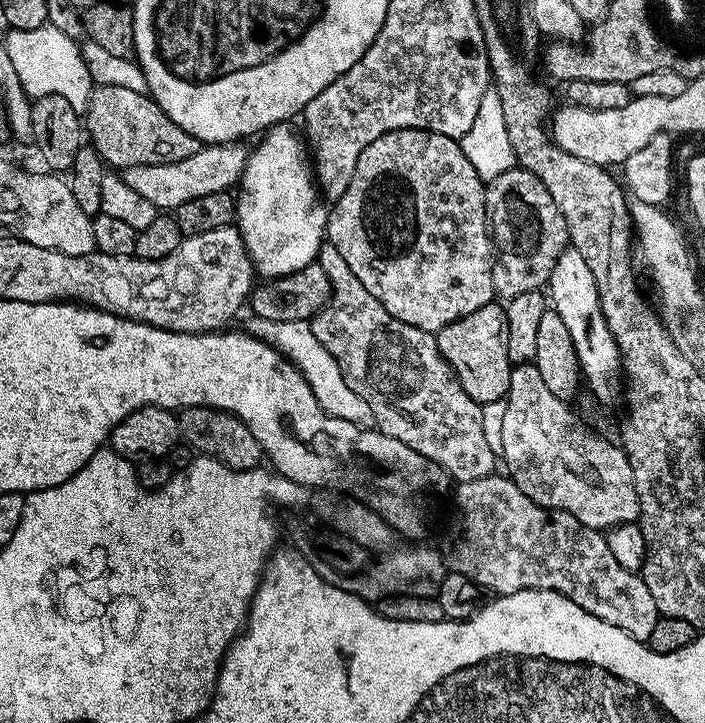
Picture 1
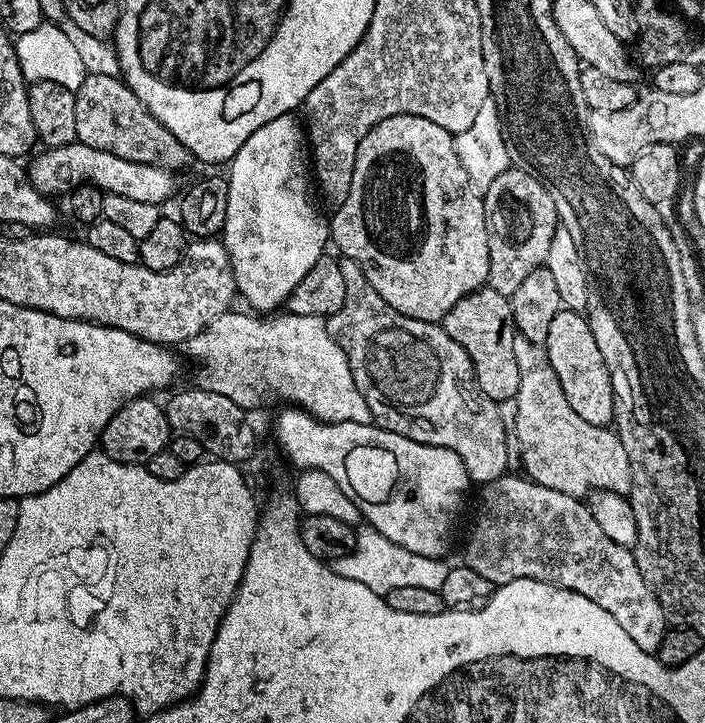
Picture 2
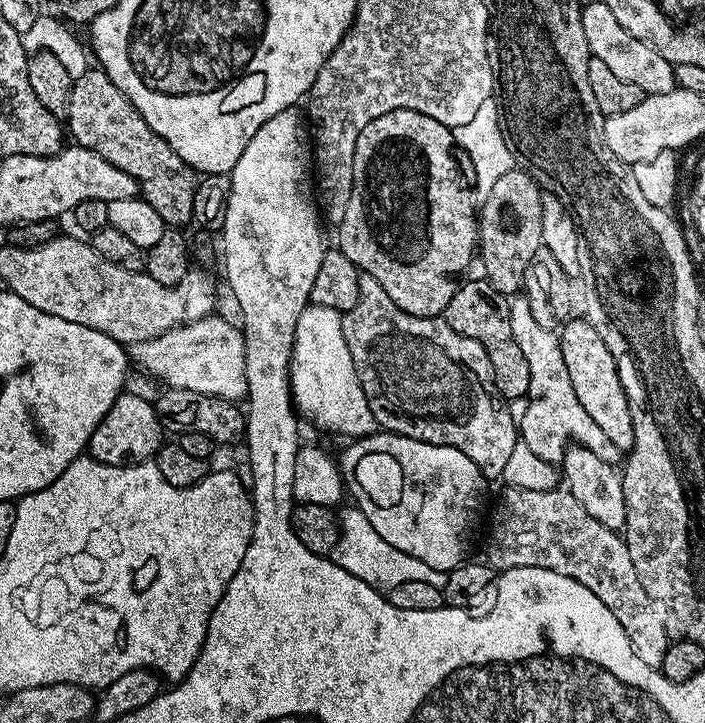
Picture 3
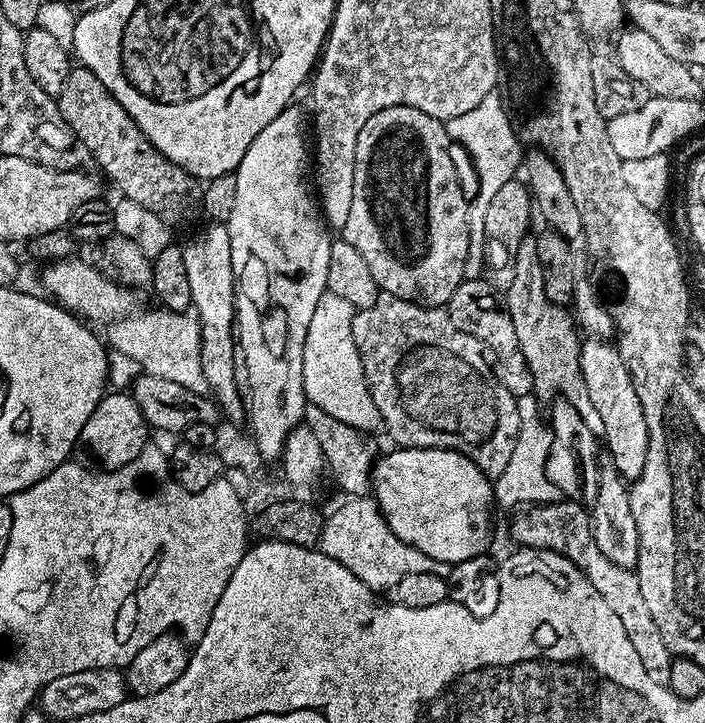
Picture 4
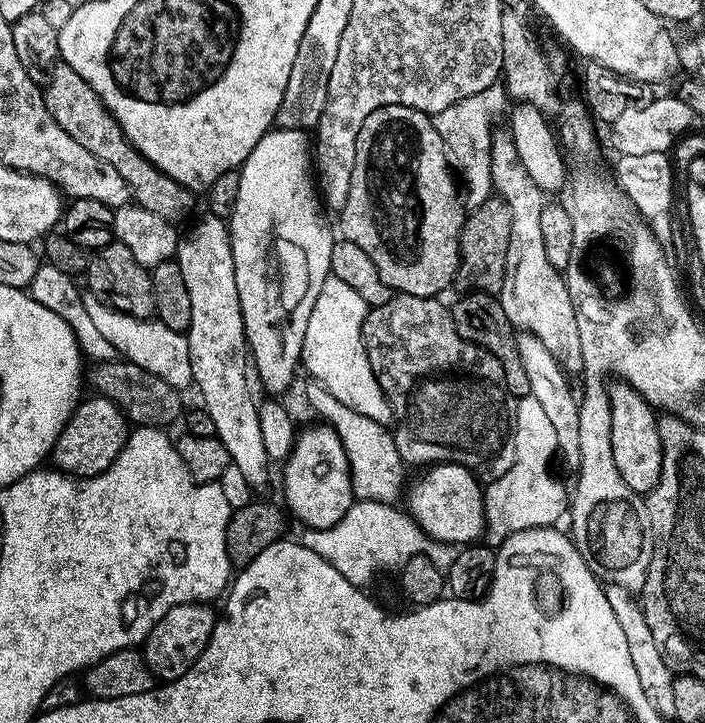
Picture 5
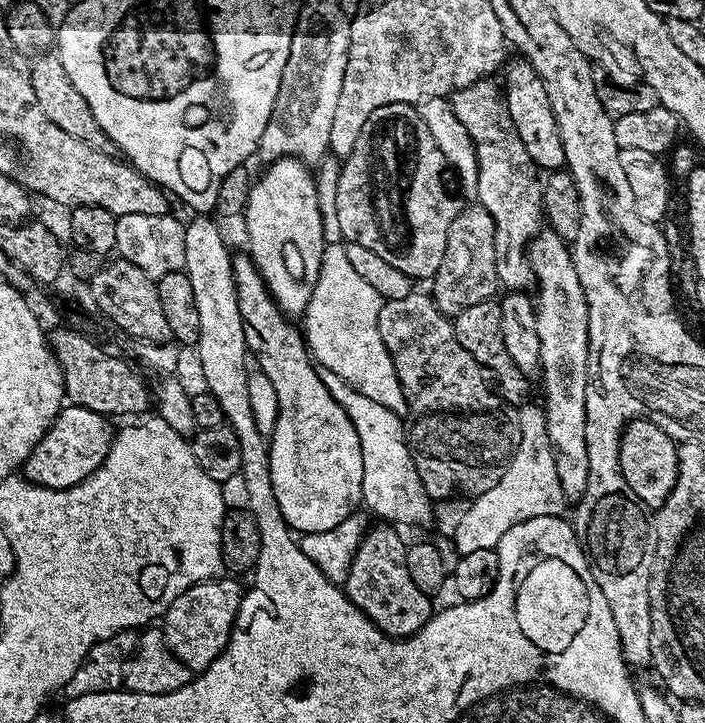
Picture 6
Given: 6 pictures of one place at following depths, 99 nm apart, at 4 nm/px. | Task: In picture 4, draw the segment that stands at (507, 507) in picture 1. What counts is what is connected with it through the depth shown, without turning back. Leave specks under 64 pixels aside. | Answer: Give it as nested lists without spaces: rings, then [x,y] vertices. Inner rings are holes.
[[[561,498],[553,504],[525,507],[513,516],[516,516],[512,520],[512,536],[517,540],[515,543],[541,552],[560,552],[570,562],[574,562],[574,566],[582,570],[590,586],[594,586],[594,590],[602,594],[602,602],[606,602],[606,606],[610,606],[610,610],[618,614],[630,642],[634,642],[634,651],[638,653],[646,674],[650,674],[654,682],[667,685],[672,660],[666,642],[662,642],[662,634],[658,634],[658,626],[654,626],[654,618],[650,618],[646,601],[642,599],[642,586],[638,586],[638,578],[633,569],[618,566],[606,554],[602,554],[598,542],[592,537],[589,509],[583,503]]]

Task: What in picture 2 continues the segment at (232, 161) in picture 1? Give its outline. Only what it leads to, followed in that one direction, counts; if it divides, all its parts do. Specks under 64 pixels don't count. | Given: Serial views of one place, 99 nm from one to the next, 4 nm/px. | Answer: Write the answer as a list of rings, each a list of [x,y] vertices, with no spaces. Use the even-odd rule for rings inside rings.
[[[79,142],[61,148],[44,148],[41,153],[32,168],[30,164],[30,179],[39,192],[52,198],[56,198],[59,192],[67,194],[80,184],[94,184],[105,194],[122,194],[122,198],[161,206],[167,205],[172,195],[177,195],[176,180],[172,177],[175,175],[167,168],[146,166],[142,162],[126,162],[126,158],[118,158],[118,154],[94,150]]]

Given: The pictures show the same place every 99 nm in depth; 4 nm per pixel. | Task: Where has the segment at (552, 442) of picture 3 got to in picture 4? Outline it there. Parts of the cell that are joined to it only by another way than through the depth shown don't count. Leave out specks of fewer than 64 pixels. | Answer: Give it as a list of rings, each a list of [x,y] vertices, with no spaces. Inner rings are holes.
[[[526,238],[518,246],[514,278],[506,290],[506,307],[514,322],[514,334],[518,334],[518,346],[522,346],[522,354],[532,371],[535,391],[541,397],[556,392],[554,394],[567,399],[585,419],[593,434],[597,438],[603,437],[602,418],[598,410],[594,410],[594,402],[590,402],[590,394],[586,394],[586,382],[582,382],[580,373],[582,340],[581,337],[576,337],[577,321],[568,317],[567,307],[548,299],[544,289],[542,266],[538,262],[535,239]]]

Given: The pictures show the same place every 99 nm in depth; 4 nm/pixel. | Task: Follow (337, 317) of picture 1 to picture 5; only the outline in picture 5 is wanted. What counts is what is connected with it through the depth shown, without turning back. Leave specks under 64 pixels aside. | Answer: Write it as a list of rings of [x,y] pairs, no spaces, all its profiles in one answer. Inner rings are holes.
[[[396,294],[382,306],[369,307],[368,317],[362,326],[368,361],[392,407],[396,449],[408,466],[444,464],[444,454],[454,456],[456,464],[456,458],[462,458],[466,452],[470,457],[480,456],[486,454],[486,448],[500,448],[504,434],[498,432],[508,432],[508,420],[502,420],[498,410],[504,410],[506,416],[516,412],[516,403],[508,391],[498,358],[462,338],[454,326],[451,311],[443,308],[440,302],[431,296]]]

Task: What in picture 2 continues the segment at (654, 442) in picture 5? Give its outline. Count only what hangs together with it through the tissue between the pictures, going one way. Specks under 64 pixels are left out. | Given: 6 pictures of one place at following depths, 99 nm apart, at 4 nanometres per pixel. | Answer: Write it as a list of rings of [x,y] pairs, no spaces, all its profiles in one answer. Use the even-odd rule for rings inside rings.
[[[561,307],[560,312],[554,314],[550,321],[550,330],[546,330],[543,346],[550,358],[550,366],[554,368],[554,374],[562,386],[562,394],[566,394],[566,402],[570,402],[570,410],[574,410],[578,418],[590,422],[590,426],[609,427],[614,420],[616,399],[612,396],[608,367],[602,358],[602,350],[598,350],[598,342],[594,342],[587,315],[572,308]]]

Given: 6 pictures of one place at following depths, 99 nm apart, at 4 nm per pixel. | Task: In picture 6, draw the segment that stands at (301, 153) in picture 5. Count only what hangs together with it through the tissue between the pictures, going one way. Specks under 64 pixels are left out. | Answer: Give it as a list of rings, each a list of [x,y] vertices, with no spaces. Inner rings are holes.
[[[291,158],[274,160],[253,183],[248,205],[242,217],[248,231],[247,255],[260,271],[264,286],[272,293],[280,311],[303,313],[320,273],[324,240],[324,216],[320,213],[320,196],[309,167]]]

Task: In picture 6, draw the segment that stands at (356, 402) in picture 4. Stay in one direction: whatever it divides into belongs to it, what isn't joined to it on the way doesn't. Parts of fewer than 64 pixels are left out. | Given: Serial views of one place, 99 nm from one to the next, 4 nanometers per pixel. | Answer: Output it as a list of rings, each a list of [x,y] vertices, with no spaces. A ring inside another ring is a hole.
[[[329,243],[322,254],[320,273],[312,297],[302,313],[304,319],[302,331],[312,359],[321,369],[329,368],[337,376],[337,381],[358,389],[363,396],[386,406],[394,413],[404,414],[408,410],[404,388],[400,385],[392,355],[388,353],[382,342],[382,334],[378,334],[378,314],[381,303],[382,298],[378,290],[374,290],[374,286],[366,283],[365,279],[354,271],[354,266],[350,266],[350,258],[346,258],[344,247],[339,243],[337,245]]]

